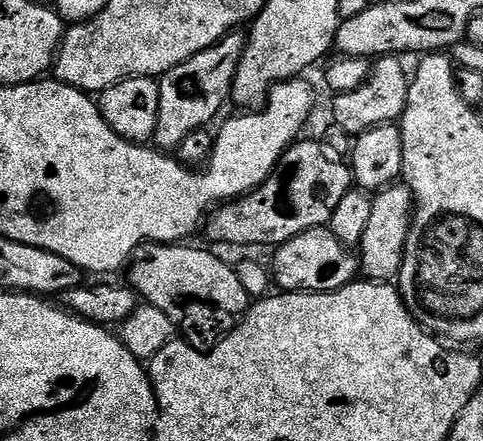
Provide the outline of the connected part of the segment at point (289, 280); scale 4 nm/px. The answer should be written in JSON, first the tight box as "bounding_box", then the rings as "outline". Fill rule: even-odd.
{"bounding_box":[273,226,361,294],"outline":[[[327,226],[301,232],[278,247],[273,266],[273,282],[283,292],[327,294],[356,281],[361,267],[359,259]]]}

